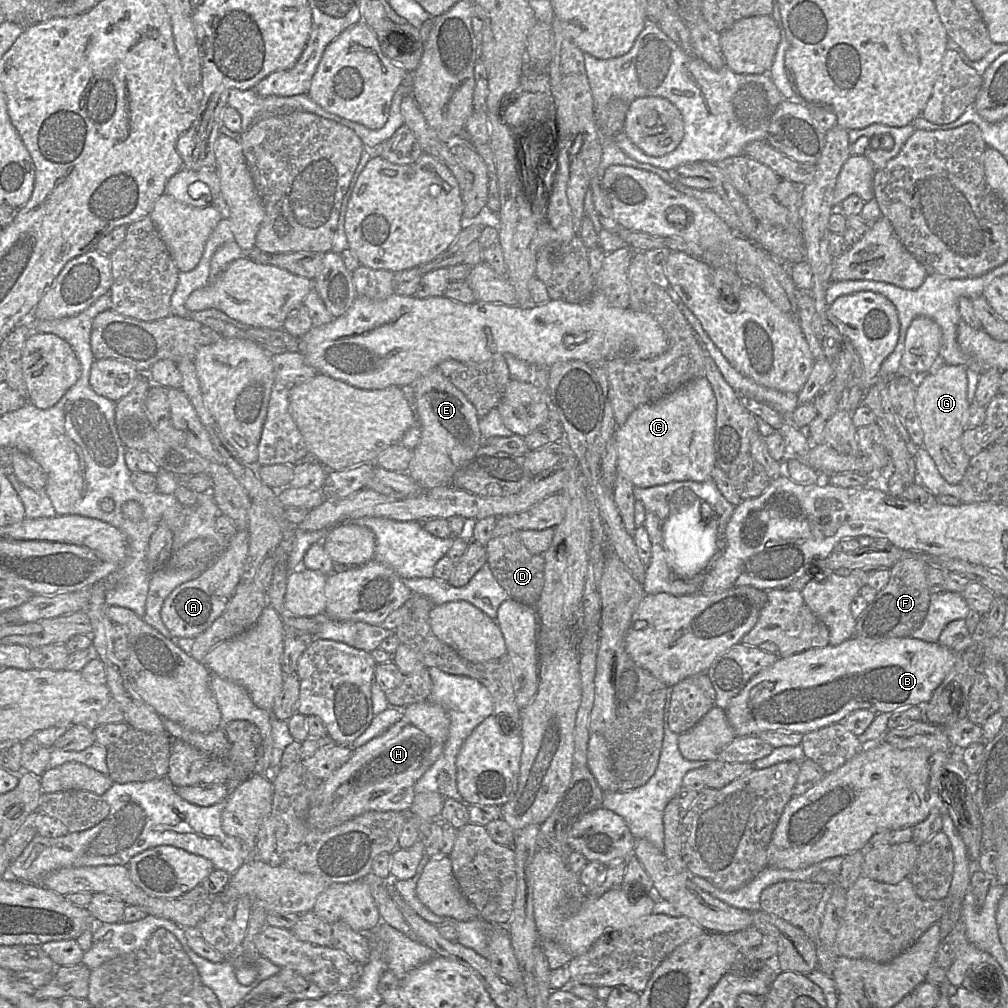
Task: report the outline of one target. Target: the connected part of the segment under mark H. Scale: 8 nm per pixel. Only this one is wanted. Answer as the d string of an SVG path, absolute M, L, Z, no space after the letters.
M431 701L414 703L403 709L401 719L381 735L353 749L350 759L320 784L310 800L307 823L325 831L368 811L408 812L415 797L414 785L441 755L448 738L450 720L445 709Z

